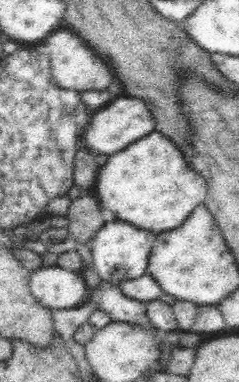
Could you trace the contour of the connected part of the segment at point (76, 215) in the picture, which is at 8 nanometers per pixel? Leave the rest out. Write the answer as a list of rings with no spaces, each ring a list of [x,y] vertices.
[[[91,192],[71,200],[64,216],[71,236],[81,244],[89,244],[95,232],[106,223],[101,217],[100,202]]]

